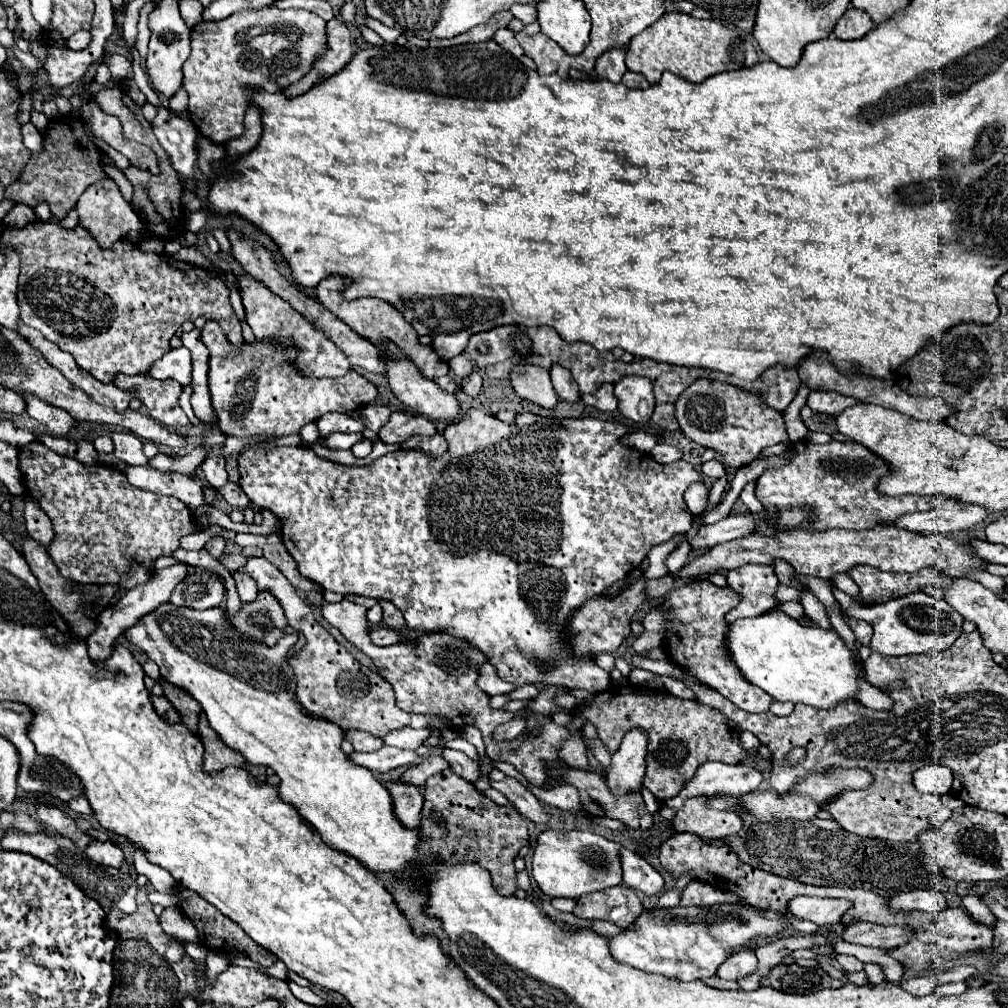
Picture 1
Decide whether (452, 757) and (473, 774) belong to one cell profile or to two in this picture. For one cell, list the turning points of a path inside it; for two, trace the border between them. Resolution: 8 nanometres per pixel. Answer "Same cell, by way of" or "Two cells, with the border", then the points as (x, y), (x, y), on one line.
Same cell, by way of (461, 760)

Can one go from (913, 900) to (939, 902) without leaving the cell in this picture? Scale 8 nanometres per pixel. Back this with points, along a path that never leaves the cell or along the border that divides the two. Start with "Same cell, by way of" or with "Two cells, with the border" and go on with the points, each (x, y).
Same cell, by way of (940, 900)

